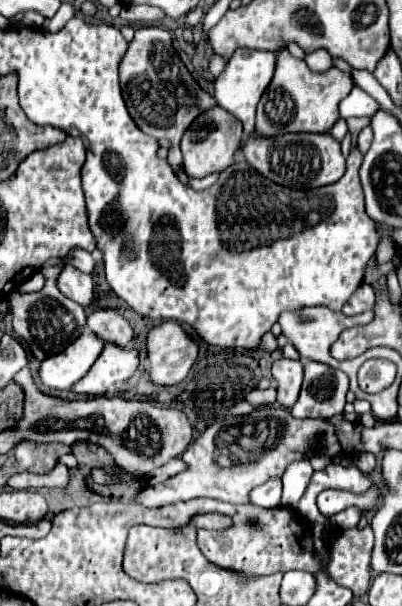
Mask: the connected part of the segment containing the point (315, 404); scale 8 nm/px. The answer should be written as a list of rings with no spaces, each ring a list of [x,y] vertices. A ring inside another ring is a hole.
[[[304,362],[304,384],[298,402],[294,404],[292,414],[296,418],[332,418],[334,414],[342,414],[348,392],[348,376],[340,370],[330,370],[330,366],[320,362]]]

